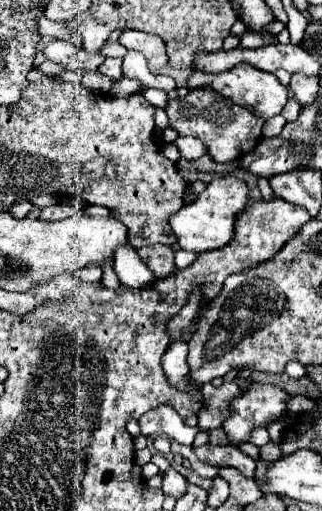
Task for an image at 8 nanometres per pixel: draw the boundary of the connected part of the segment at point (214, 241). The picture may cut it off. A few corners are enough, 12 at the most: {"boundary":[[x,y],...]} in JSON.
{"boundary":[[237,177],[213,179],[169,217],[183,251],[211,251],[233,239],[247,205]]}

